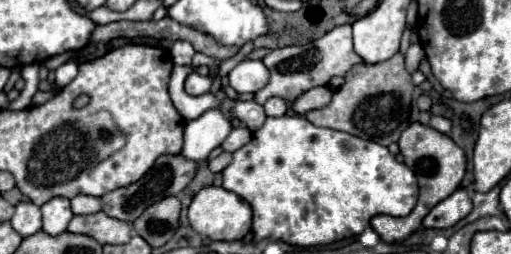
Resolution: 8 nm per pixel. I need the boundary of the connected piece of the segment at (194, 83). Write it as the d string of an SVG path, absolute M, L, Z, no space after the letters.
M194 71L186 77L186 83L184 83L184 89L188 95L204 95L206 91L210 91L210 87L212 87L212 77L210 75L202 77Z

